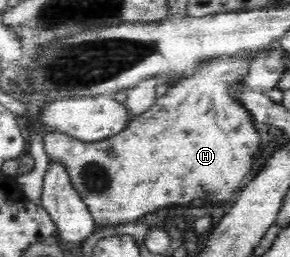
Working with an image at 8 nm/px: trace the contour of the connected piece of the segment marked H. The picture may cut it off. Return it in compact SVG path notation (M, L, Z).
M221 54L211 56L196 66L197 72L191 78L181 78L181 82L172 84L151 109L131 118L125 129L109 139L83 142L64 132L43 133L47 156L66 166L70 181L87 205L97 228L138 221L141 216L169 204L187 204L203 196L209 196L215 204L221 204L229 200L239 186L246 185L243 178L249 174L253 154L261 143L255 126L251 124L251 113L238 96L239 88L245 88L243 84L246 83L249 62L245 62L241 56Z

